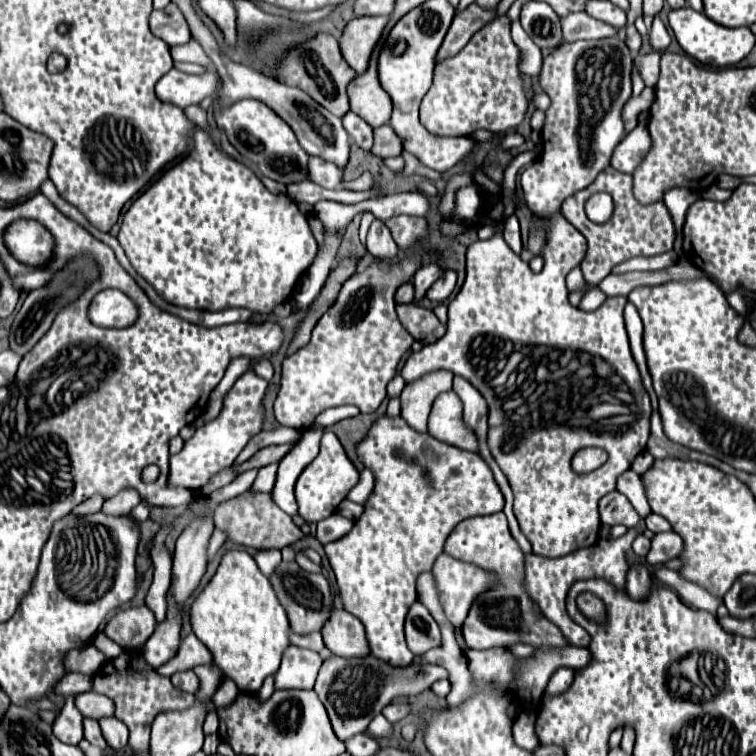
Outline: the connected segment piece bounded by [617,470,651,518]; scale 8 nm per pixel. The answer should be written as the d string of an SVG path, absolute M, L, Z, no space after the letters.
M627 470L625 474L621 474L621 478L617 478L617 490L629 498L629 502L633 504L637 514L641 514L641 518L645 518L651 512L651 508L645 500L643 482L639 476L635 476L633 470Z

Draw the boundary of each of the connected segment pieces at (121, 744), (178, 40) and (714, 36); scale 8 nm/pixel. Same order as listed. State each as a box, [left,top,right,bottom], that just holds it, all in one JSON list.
[[99,718,129,750],[149,4,191,46],[669,8,755,68]]

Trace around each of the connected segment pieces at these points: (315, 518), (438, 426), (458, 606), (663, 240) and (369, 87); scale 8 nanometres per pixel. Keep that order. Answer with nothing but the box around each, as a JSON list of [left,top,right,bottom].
[[295,430,359,522],[427,390,477,452],[431,554,495,626],[561,168,675,286],[347,60,391,128]]

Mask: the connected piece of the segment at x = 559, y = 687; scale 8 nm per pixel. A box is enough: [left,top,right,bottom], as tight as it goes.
[545,668,573,694]

